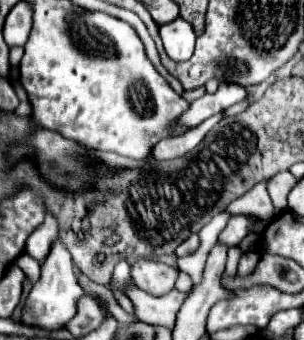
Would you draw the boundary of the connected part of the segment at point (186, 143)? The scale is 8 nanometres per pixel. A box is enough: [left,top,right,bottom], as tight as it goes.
[152,112,224,160]

